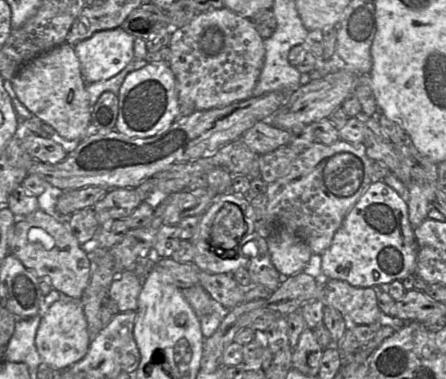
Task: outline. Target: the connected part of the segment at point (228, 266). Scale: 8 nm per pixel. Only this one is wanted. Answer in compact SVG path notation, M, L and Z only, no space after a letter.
M227 192L215 196L214 200L206 211L200 216L198 228L191 240L194 248L193 263L202 271L211 274L228 274L232 275L238 268L248 268L250 259L247 256L238 256L235 259L222 259L215 251L217 248L211 243L211 227L217 212L227 203L236 204L243 213L246 231L239 244L233 248L239 249L245 243L245 238L255 231L257 221L254 209L245 196L239 196L233 192Z

